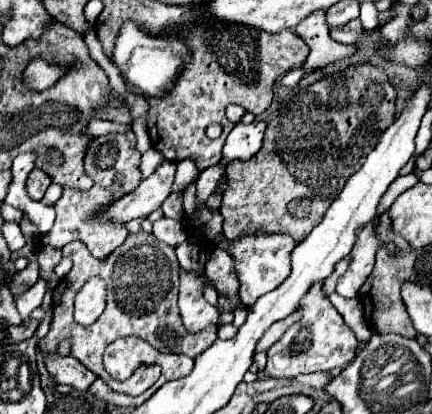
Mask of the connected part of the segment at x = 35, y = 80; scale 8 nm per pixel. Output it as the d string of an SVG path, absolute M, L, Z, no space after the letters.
M38 56L28 64L24 72L24 84L30 90L46 90L50 88L50 84L58 82L62 72L64 72L64 66L52 64L50 60L44 60L42 56Z

